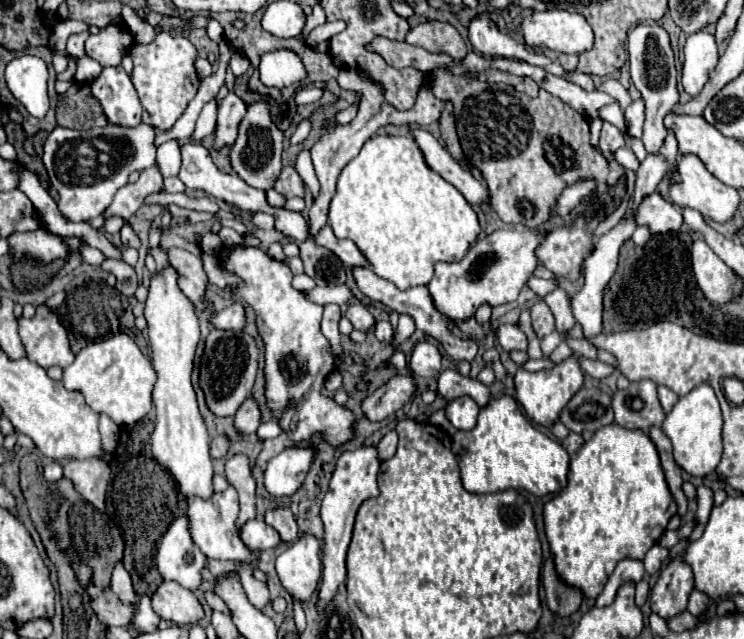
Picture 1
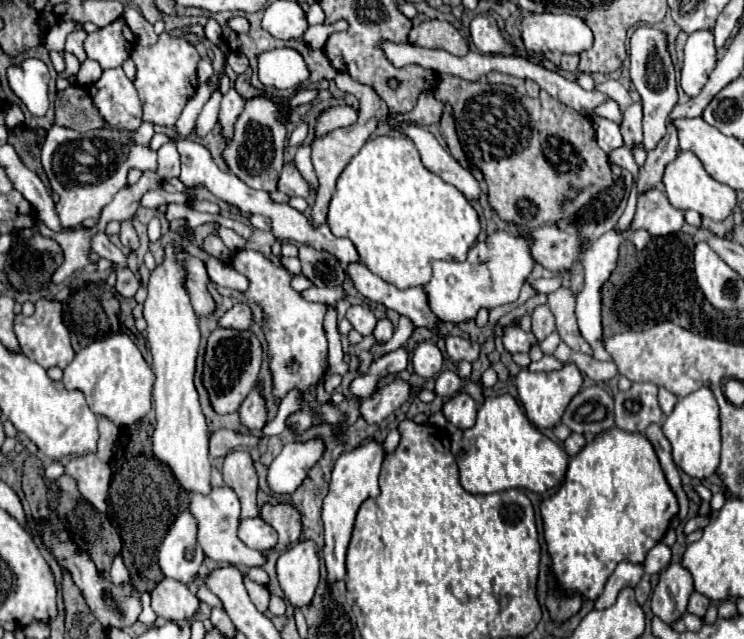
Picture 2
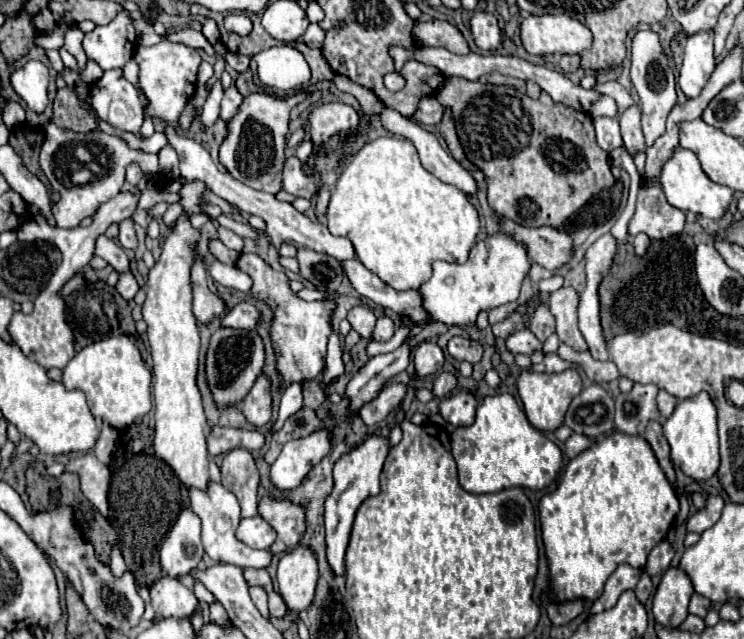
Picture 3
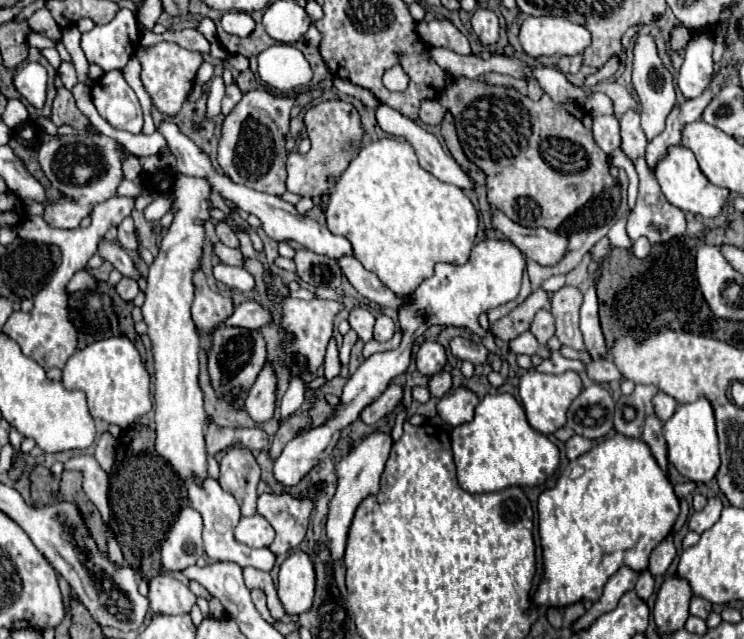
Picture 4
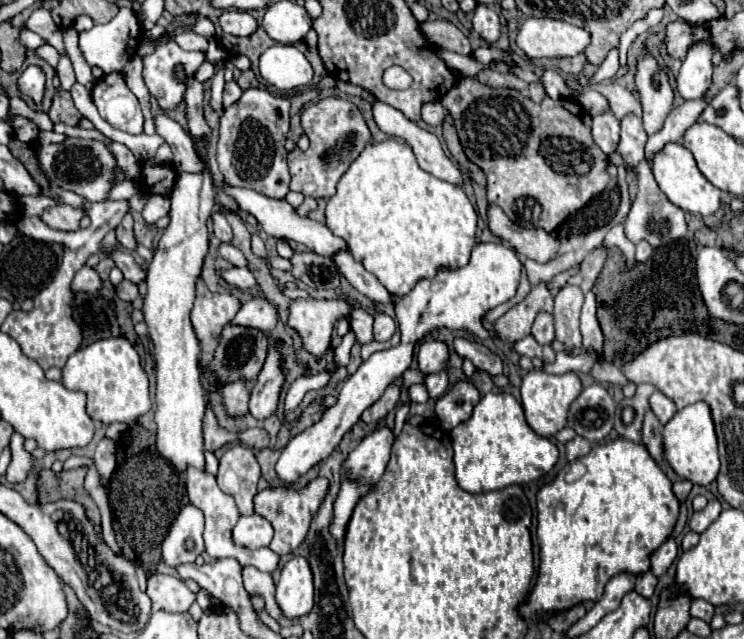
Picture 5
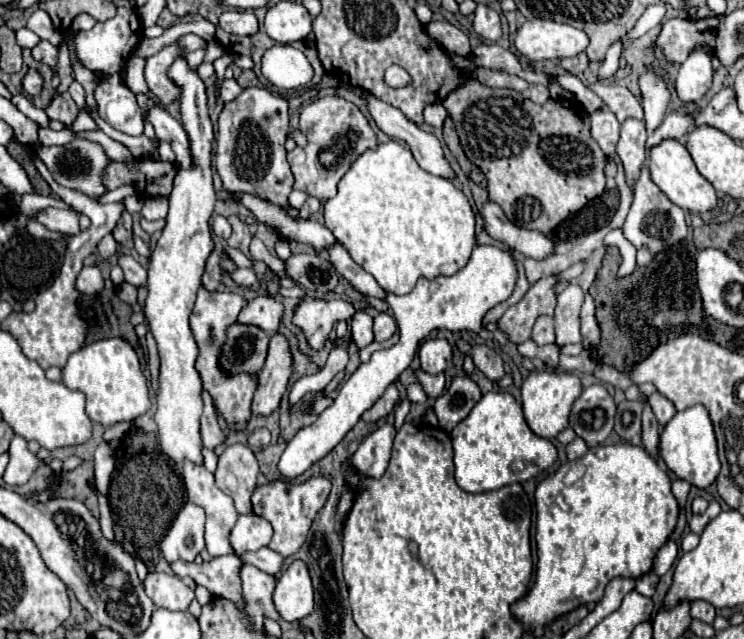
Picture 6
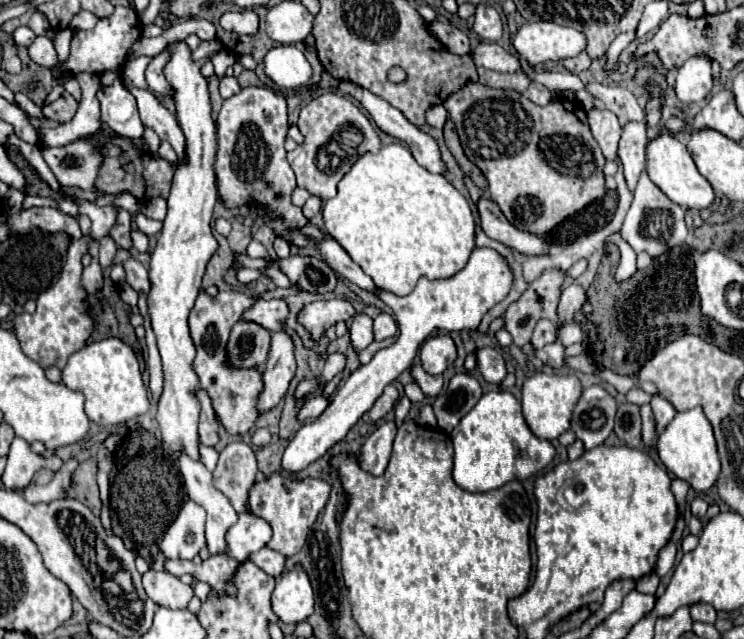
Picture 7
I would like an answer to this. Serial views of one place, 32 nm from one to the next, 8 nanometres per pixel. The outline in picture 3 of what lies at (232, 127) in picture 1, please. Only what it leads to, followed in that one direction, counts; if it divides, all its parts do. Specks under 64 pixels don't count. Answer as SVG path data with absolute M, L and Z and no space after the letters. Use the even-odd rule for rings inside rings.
M230 86L224 92L222 110L220 110L220 118L224 120L224 124L228 124L228 120L232 120L232 116L236 116L236 108L240 108L240 104L242 104L242 94L236 90L236 86Z

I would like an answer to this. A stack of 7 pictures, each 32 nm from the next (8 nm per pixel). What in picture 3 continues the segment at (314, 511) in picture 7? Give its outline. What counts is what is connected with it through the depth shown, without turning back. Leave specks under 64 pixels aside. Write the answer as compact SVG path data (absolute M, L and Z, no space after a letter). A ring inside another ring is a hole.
M262 498L258 504L258 512L278 532L278 538L272 544L270 552L286 552L288 548L300 544L306 528L306 512L302 506L296 506L290 500Z

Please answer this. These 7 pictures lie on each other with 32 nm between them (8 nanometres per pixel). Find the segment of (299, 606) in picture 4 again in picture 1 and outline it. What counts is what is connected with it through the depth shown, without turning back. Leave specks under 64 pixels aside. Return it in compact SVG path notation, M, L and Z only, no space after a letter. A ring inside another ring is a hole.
M300 534L300 538L276 558L278 576L292 598L304 602L316 592L322 574L320 556L322 540L314 534Z

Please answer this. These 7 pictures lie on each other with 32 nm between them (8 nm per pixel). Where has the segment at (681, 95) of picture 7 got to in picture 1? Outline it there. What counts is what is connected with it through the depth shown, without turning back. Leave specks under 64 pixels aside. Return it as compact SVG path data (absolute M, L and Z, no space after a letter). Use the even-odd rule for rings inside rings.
M700 30L688 36L684 44L684 70L682 84L690 96L696 96L708 82L710 72L718 64L718 44L712 34Z

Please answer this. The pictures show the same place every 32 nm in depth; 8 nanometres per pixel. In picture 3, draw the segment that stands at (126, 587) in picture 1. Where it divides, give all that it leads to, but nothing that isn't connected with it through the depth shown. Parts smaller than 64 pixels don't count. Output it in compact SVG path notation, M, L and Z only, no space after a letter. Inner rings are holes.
M118 548L112 550L112 558L110 558L110 568L112 568L112 574L114 576L122 576L126 572L126 564L124 564L124 558L120 554Z

